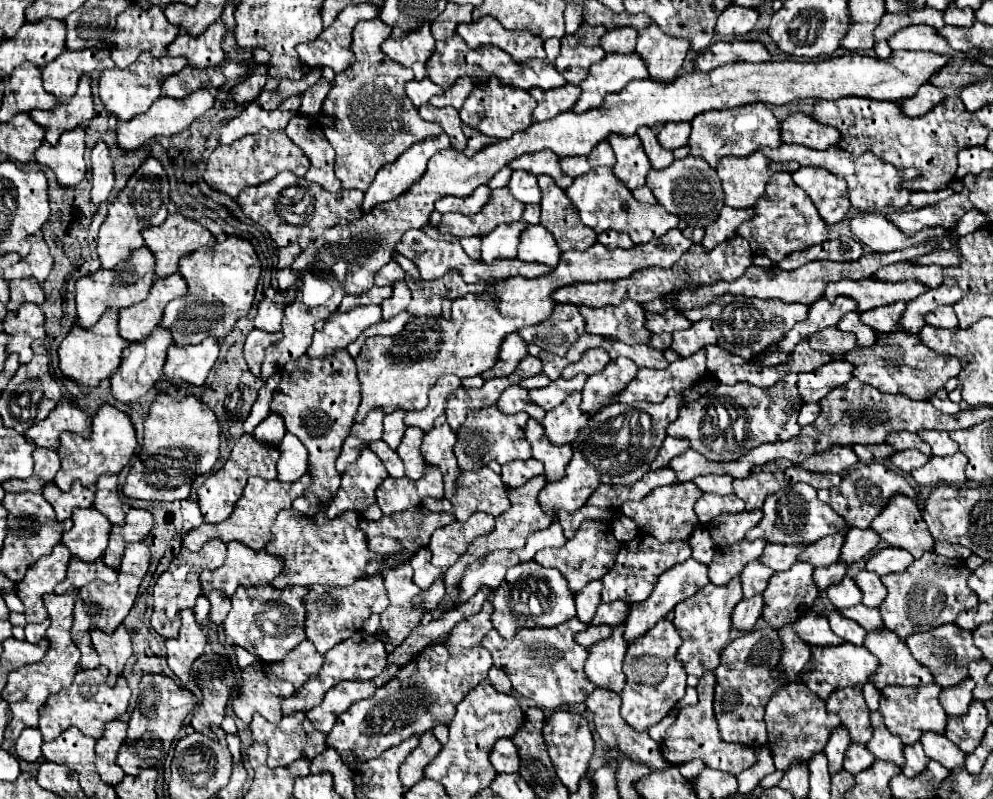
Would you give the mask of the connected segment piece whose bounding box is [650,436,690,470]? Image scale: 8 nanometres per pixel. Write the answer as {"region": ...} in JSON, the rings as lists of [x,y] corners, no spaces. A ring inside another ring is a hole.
{"region":[[[666,436],[666,440],[662,442],[662,448],[656,456],[656,460],[650,464],[652,470],[658,470],[658,468],[664,468],[674,456],[680,456],[680,452],[688,450],[690,444],[688,444],[688,438],[670,438]]]}

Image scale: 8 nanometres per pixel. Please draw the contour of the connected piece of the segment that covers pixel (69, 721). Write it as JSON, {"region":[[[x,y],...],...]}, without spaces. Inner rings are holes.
{"region":[[[104,668],[88,670],[88,672],[80,670],[68,688],[62,688],[60,692],[52,694],[46,700],[46,704],[40,708],[38,730],[42,732],[44,740],[54,740],[68,726],[76,726],[86,736],[92,736],[98,740],[98,736],[104,734],[104,726],[112,720],[118,720],[128,710],[128,700],[130,700],[130,688],[128,688],[124,676],[120,676],[118,684],[114,688],[110,688],[106,684],[106,670]]]}

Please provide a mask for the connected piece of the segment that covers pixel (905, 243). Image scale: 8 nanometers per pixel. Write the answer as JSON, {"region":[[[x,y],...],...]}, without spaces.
{"region":[[[858,212],[850,218],[850,232],[858,242],[868,246],[872,252],[894,252],[920,244],[928,238],[940,238],[942,234],[946,234],[944,228],[924,228],[916,236],[904,236],[882,214],[864,212]]]}

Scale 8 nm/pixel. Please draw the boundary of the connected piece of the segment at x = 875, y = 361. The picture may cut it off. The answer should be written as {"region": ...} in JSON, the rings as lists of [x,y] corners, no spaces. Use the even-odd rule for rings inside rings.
{"region":[[[900,332],[900,346],[890,346],[886,340],[890,338],[886,336],[872,348],[856,346],[846,354],[846,360],[856,366],[854,376],[864,384],[878,388],[880,392],[906,394],[906,396],[912,396],[914,400],[928,400],[938,390],[944,388],[948,378],[960,374],[962,366],[960,366],[960,360],[956,360],[956,356],[944,356],[944,354],[932,352],[920,342],[918,336]]]}

